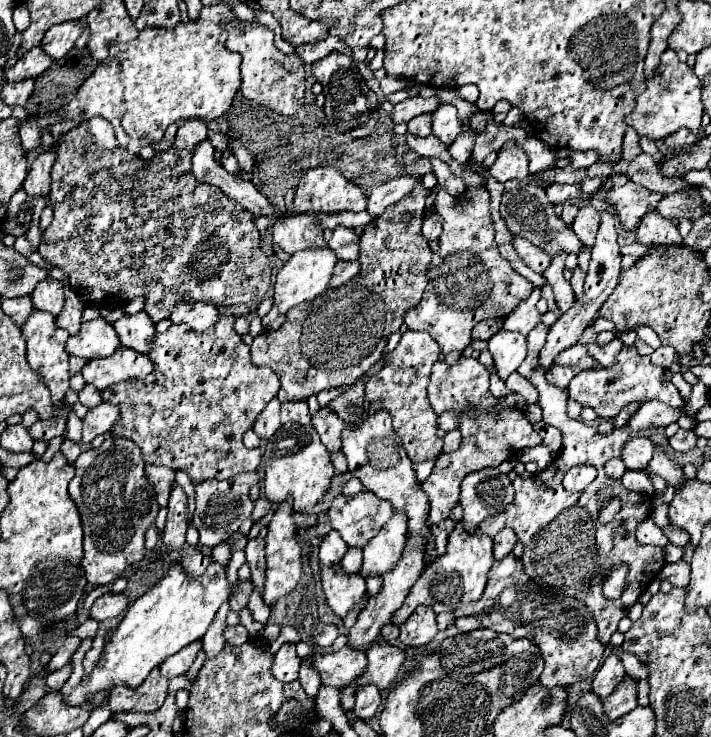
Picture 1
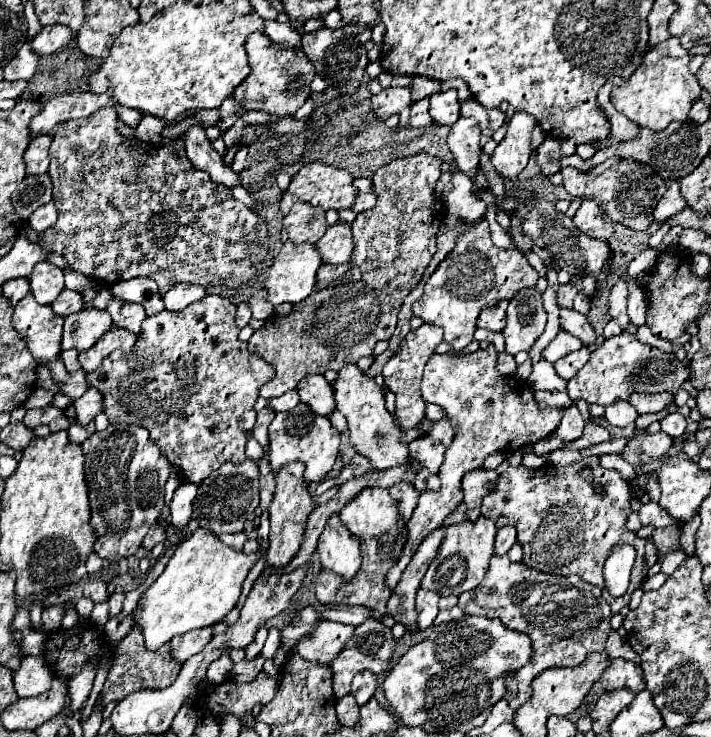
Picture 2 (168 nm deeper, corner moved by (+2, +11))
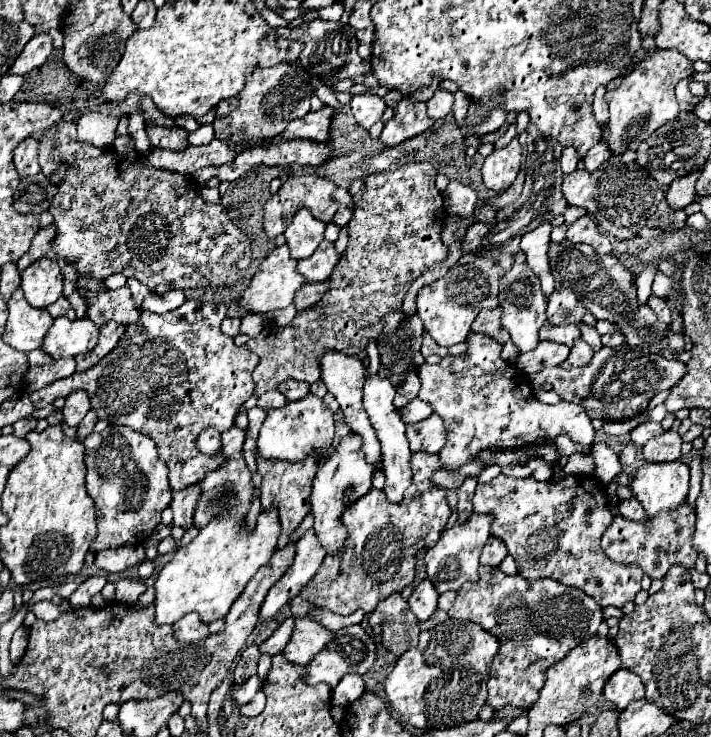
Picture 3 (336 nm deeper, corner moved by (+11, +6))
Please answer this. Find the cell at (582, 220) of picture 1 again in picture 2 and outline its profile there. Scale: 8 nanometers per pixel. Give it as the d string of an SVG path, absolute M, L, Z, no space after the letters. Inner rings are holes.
M584 199L580 209L574 215L574 225L586 233L588 237L600 239L600 241L608 241L608 237L614 233L612 221L600 211L598 203L592 199Z

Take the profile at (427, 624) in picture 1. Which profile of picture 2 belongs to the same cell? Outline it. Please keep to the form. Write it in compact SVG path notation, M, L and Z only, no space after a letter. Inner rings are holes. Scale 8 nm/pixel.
M418 589L416 593L416 613L418 613L418 623L416 627L420 631L424 631L426 627L430 627L438 615L438 593L436 591L424 591Z

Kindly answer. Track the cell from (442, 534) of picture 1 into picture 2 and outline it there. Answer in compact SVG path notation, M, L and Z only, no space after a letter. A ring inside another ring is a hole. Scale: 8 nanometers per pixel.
M438 527L436 531L426 535L422 545L414 553L410 565L406 567L406 571L398 583L398 589L394 589L390 599L388 599L388 613L394 617L394 621L406 625L408 631L416 631L414 597L416 597L416 591L420 587L420 581L422 581L430 561L436 557L436 553L442 545L442 539L446 535L444 529L446 527Z

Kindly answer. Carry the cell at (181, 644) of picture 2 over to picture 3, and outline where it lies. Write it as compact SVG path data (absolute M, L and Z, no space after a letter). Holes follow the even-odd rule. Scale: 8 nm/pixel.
M189 612L181 620L177 620L173 624L173 632L175 632L175 638L183 642L199 642L209 634L207 624L201 622L201 616L197 612Z

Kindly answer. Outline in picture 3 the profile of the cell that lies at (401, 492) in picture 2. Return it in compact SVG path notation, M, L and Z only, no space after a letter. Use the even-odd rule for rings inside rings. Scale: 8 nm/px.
M373 374L365 378L365 394L363 394L363 406L369 414L369 420L377 432L377 438L381 442L381 450L383 450L383 474L387 476L387 484L385 484L385 494L389 502L401 502L403 500L403 492L411 486L411 466L409 466L409 458L411 458L411 450L409 450L409 442L405 438L405 424L401 422L401 416L397 412L397 408L393 406L393 396L395 396L395 388L389 384L389 380L379 378L379 374Z

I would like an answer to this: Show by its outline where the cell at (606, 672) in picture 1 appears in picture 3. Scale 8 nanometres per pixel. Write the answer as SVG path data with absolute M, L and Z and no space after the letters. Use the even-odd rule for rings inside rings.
M621 668L607 680L603 694L621 712L621 710L625 710L625 706L629 702L641 700L645 696L645 688L643 688L641 678L637 678L637 674Z

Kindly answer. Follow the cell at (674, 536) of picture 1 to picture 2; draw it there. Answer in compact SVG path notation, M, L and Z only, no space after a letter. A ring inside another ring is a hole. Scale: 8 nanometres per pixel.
M646 503L640 509L640 523L642 525L652 525L652 527L670 527L678 525L678 519L670 517L658 503Z

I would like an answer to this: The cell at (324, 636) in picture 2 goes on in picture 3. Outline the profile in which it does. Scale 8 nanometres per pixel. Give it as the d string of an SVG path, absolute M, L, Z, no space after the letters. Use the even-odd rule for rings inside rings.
M309 616L295 620L295 630L285 644L283 656L293 662L305 666L313 660L317 652L321 652L333 640L333 632L323 628L321 624L313 622Z

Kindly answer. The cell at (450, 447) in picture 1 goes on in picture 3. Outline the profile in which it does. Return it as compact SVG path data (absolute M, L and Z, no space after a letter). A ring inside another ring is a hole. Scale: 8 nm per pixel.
M431 414L429 418L407 426L407 440L411 452L429 452L437 454L445 446L445 426L439 414Z

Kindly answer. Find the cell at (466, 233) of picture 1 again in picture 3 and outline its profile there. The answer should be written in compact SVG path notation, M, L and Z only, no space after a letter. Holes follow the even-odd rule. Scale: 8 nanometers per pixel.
M507 252L479 258L473 254L463 254L459 262L441 280L419 290L417 316L423 320L425 330L439 346L449 348L459 342L465 342L477 314L485 308L495 308L499 304L497 302L499 280L511 268L511 264L513 256Z

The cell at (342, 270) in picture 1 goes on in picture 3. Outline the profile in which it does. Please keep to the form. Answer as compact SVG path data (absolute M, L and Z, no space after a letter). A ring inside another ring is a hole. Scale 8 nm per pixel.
M315 282L315 284L301 286L301 290L297 290L297 294L295 294L295 306L297 306L297 310L311 308L315 302L321 300L321 296L325 294L325 290L327 290L325 282Z

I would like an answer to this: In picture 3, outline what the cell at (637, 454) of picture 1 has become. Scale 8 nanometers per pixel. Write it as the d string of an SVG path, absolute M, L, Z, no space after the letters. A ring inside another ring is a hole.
M663 432L645 444L643 458L647 462L675 462L681 458L681 444L683 440L677 432Z

